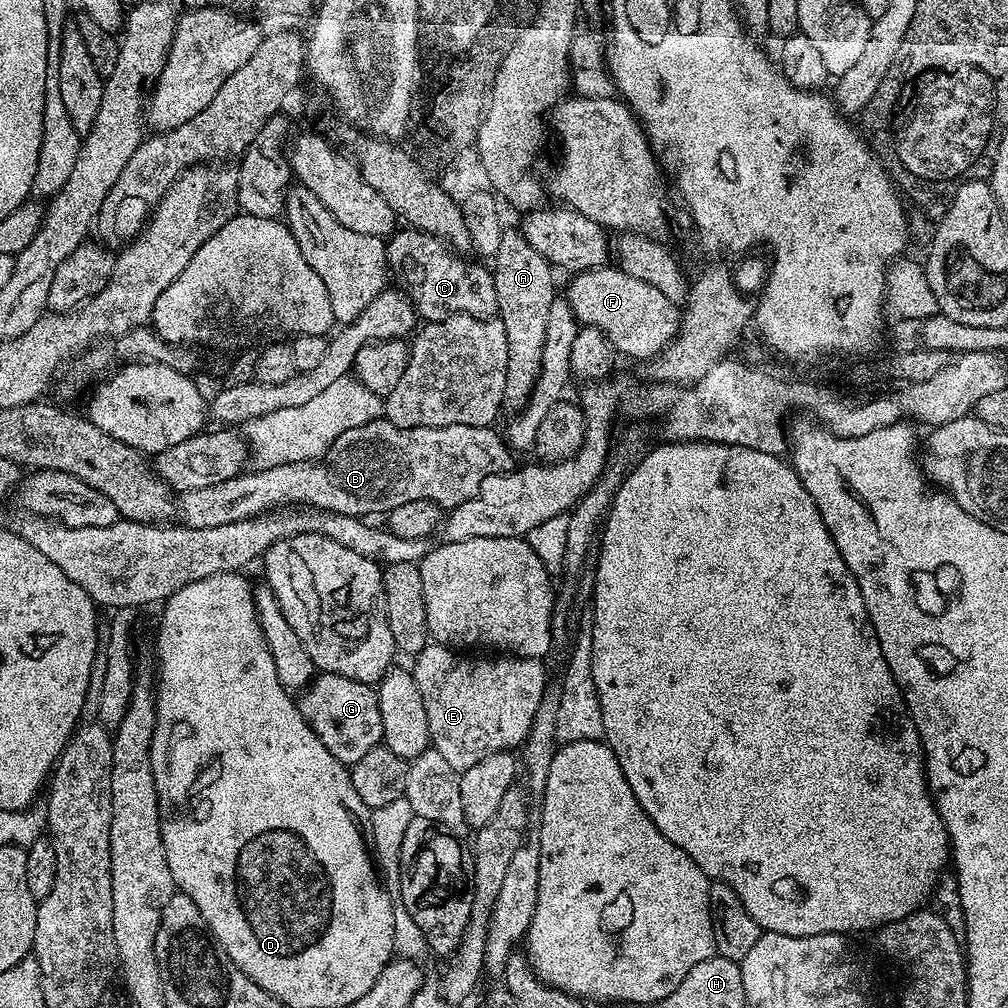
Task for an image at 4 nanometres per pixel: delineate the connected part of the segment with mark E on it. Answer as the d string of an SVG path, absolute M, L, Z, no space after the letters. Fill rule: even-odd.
M429 642L414 657L414 666L410 671L414 682L418 682L418 690L422 694L422 702L426 702L426 722L430 726L430 744L454 766L456 772L465 772L474 762L486 758L490 754L516 750L523 745L530 734L531 722L537 713L538 704L549 687L548 672L544 669L543 659L535 660L529 656L511 654L493 655L493 660L479 660L479 655L465 654L446 644Z

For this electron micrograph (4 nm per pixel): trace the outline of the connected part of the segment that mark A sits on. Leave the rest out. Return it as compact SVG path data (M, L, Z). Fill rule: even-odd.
M505 227L502 242L498 246L498 254L491 261L490 271L494 278L494 290L498 290L498 318L502 326L506 326L506 342L508 343L508 361L506 362L506 390L504 391L504 408L519 410L528 405L530 394L536 385L538 374L542 370L542 352L546 347L546 321L550 315L552 301L557 299L556 284L552 281L554 269L534 246L525 238L523 231Z

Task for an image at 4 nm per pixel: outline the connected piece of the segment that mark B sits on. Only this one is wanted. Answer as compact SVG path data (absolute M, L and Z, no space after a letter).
M381 418L374 422L366 422L366 426L354 426L354 430L346 430L346 434L339 436L339 438L328 447L327 452L318 460L307 460L306 462L286 463L282 466L260 468L252 473L250 473L251 471L243 472L215 486L206 486L202 487L201 490L192 490L183 493L178 500L178 516L185 527L206 529L253 519L255 516L259 516L262 513L277 509L274 507L278 504L288 504L284 506L311 506L313 509L324 512L337 512L338 514L358 516L361 518L372 518L375 512L386 514L390 510L394 510L394 506L403 506L405 502L418 502L419 500L434 502L441 510L451 510L458 507L462 502L477 499L477 497L481 495L480 487L487 482L488 476L500 476L503 472L508 472L515 466L515 458L517 459L517 457L514 455L513 449L508 447L507 439L505 439L501 433L499 436L499 434L495 432L496 430L497 429L492 426L483 428L482 426L462 426L461 424L455 424L454 426L434 426L433 428L403 428L402 426L394 426L394 422L390 422L387 418Z

